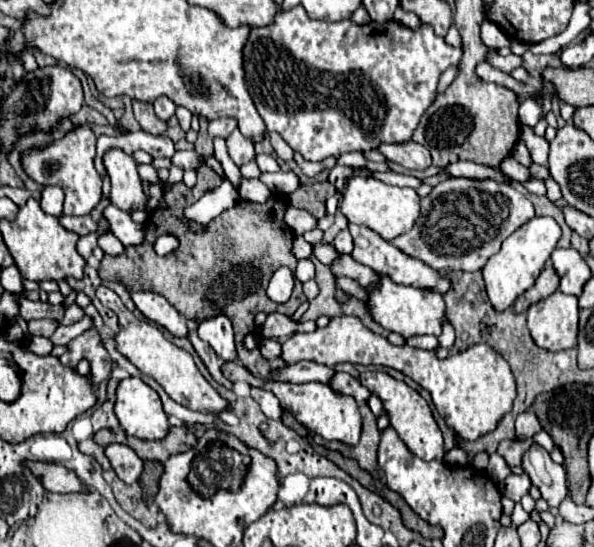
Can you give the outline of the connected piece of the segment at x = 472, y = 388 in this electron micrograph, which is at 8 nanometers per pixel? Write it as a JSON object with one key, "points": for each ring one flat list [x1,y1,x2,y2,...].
{"points":[[342,315,330,319,330,325,316,329,314,333,294,333,282,345,282,359,288,365,298,361,314,361,322,365,338,363,360,363,360,365,384,365,402,371,414,379,420,387,428,389,438,413,444,417,446,425,454,429,462,439,474,441,480,435,492,431,498,421,512,411,512,401,516,397,516,383,508,363,486,343,468,347,446,359,438,359,434,351,414,349,410,345,396,347,388,343,386,337,372,333,358,317]]}

